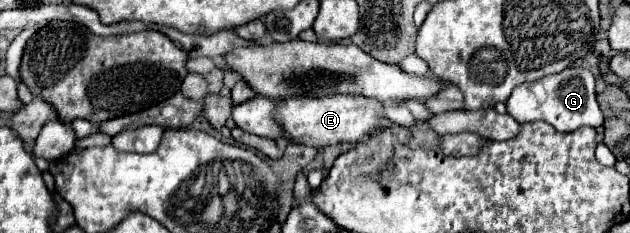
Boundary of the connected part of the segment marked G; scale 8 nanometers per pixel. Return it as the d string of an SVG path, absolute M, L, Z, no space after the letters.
M570 66L564 72L558 72L552 76L542 76L540 80L534 80L532 84L516 86L512 96L506 102L506 108L508 108L508 114L514 120L518 120L520 124L544 120L560 132L572 132L580 126L598 128L598 126L602 126L604 116L598 108L594 86L596 86L594 74L590 70Z

